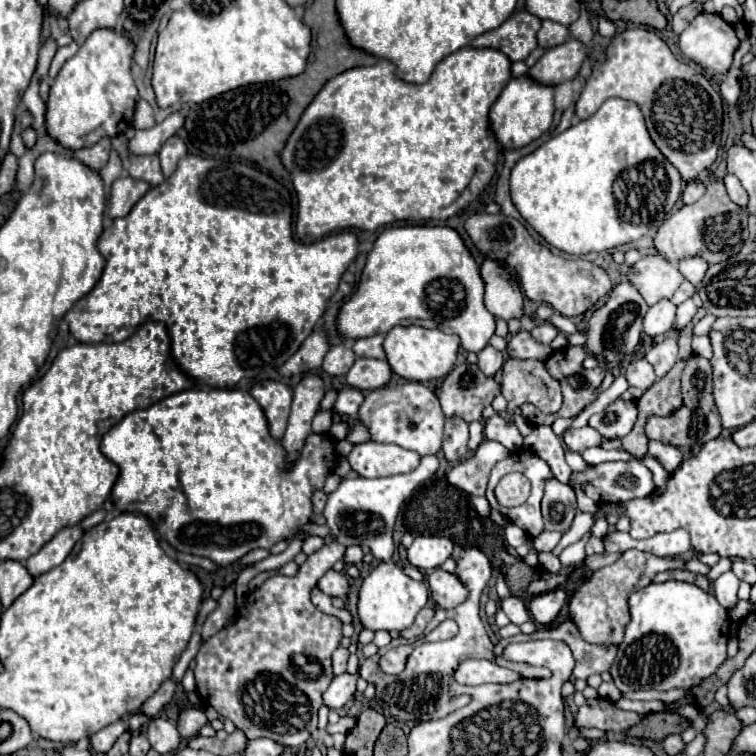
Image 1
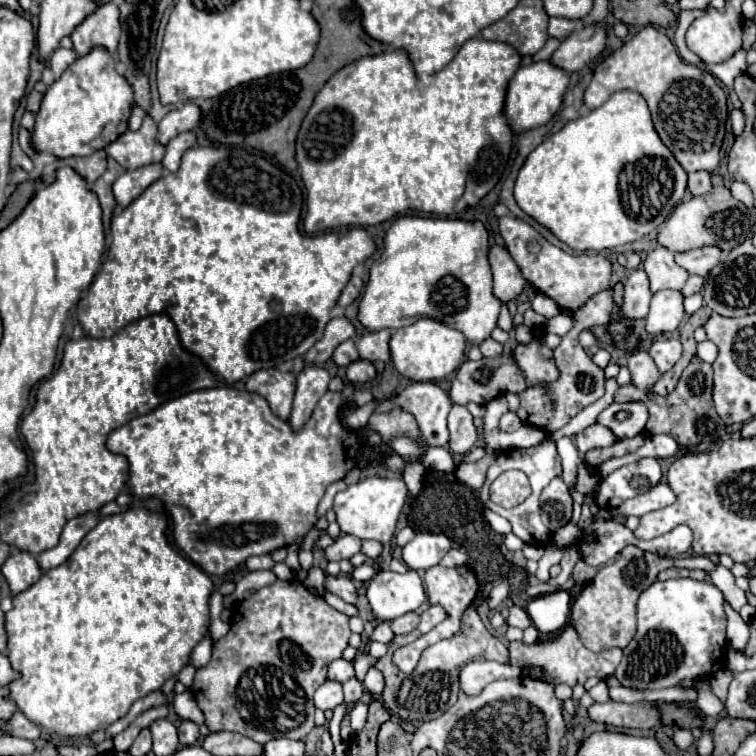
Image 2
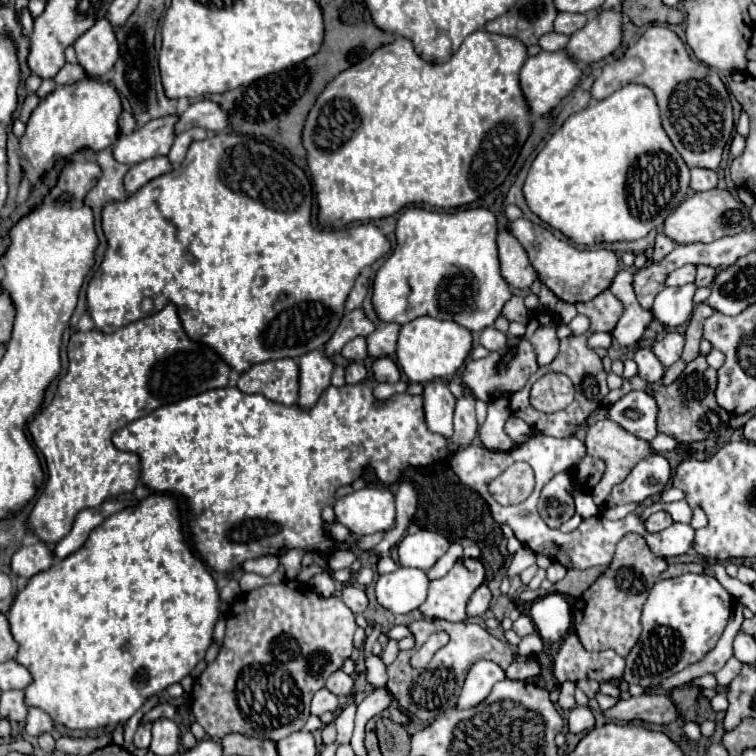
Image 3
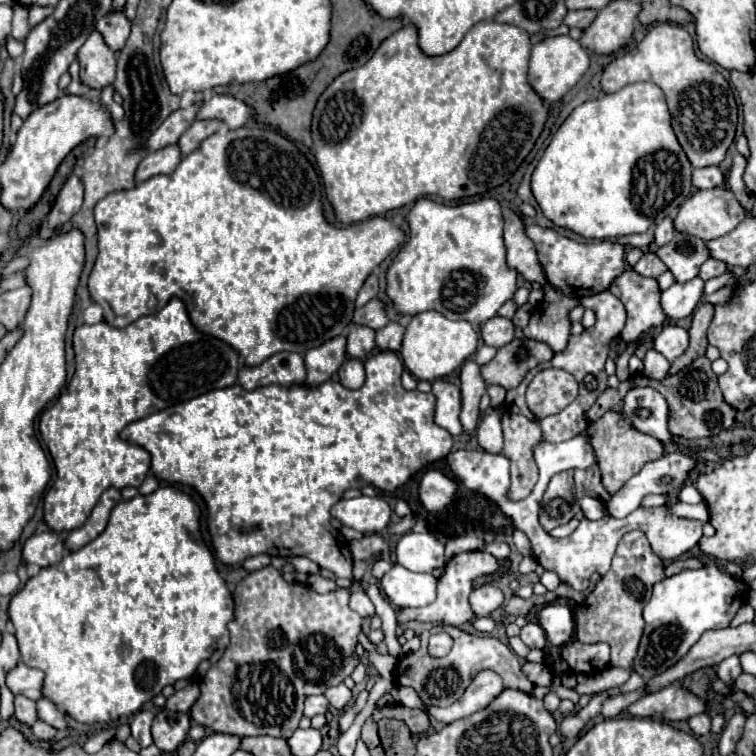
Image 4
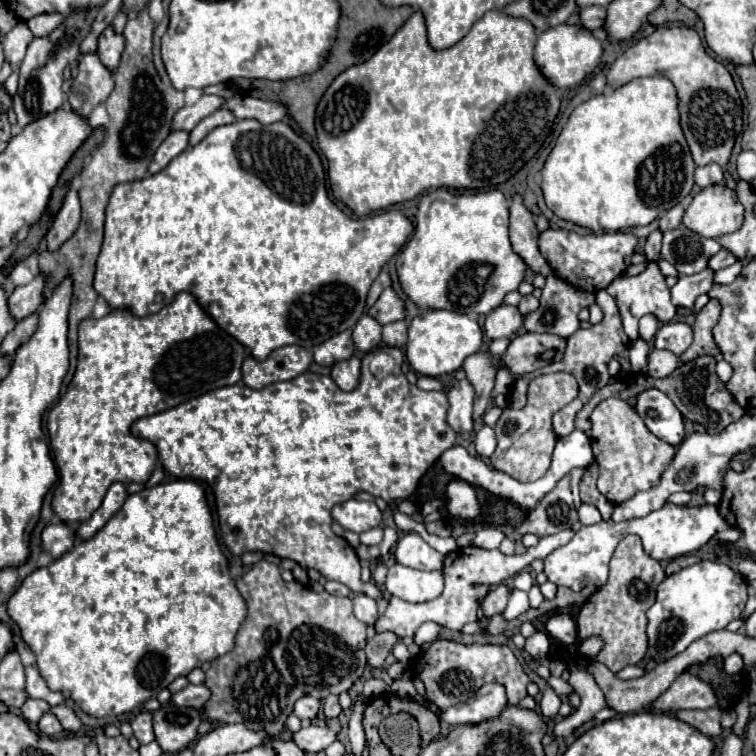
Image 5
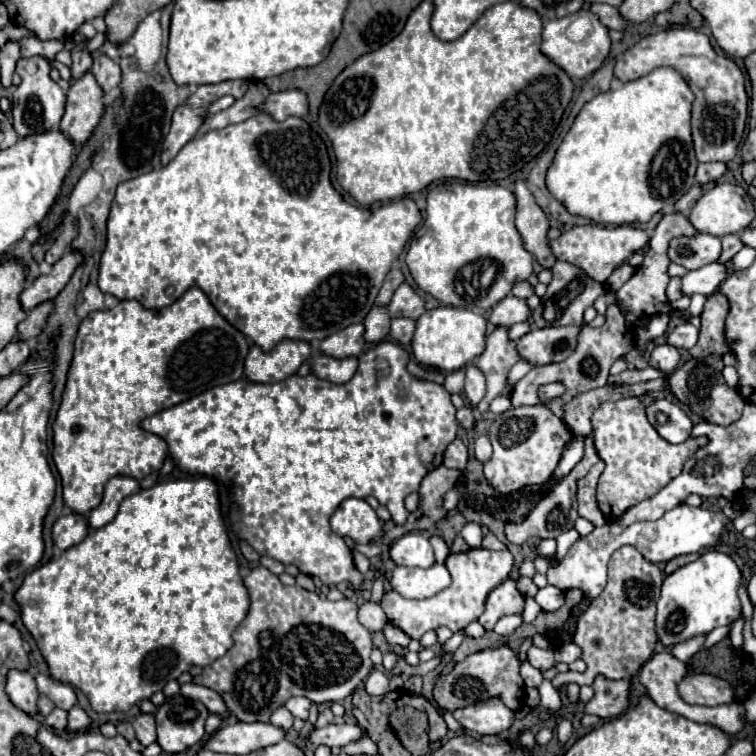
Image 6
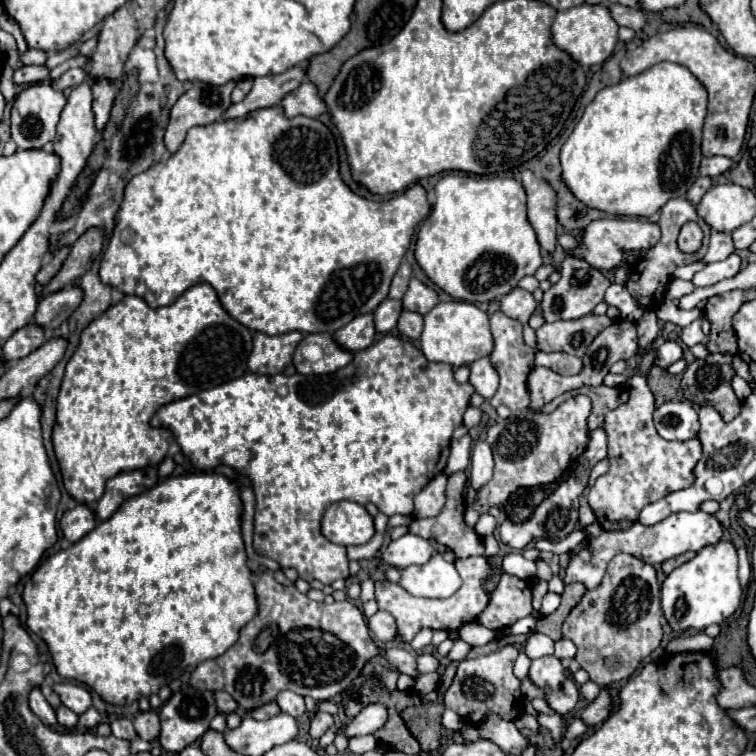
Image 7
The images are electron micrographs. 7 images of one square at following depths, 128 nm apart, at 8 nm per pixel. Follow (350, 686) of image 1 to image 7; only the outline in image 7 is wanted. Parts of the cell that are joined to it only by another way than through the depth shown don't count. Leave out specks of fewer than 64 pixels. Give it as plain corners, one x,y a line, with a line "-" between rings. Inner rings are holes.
286,690
286,692
280,692
278,698
276,698
276,704
280,706
282,712
294,716
294,718
300,718
304,712
306,712
306,706
304,706
304,698

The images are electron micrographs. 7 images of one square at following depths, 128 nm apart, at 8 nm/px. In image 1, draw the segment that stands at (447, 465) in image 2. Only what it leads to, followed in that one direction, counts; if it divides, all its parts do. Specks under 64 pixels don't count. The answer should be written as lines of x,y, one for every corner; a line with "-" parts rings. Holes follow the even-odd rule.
424,456
420,460
420,466
406,474
394,474
394,476
384,476
384,478
360,478
352,474
352,476
342,478
338,488
328,494
328,502
324,508
324,518
326,518
326,526
330,528
332,540
344,546
352,546
352,544
366,546
370,548
374,558
388,562
394,554
392,530
394,530
394,522
396,522
400,506
436,470
438,470
438,458

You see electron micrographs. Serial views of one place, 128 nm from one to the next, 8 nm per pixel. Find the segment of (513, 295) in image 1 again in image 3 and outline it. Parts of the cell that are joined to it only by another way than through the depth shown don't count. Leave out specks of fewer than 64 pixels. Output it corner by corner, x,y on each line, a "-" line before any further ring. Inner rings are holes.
508,230
498,234
498,260
500,272
510,288
524,290
530,288
530,284
536,280
536,272
530,266
524,248

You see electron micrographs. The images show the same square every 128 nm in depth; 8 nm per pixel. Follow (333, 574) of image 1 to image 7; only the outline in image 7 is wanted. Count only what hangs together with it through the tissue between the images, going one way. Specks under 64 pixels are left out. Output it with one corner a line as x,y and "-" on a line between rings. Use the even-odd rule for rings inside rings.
378,610
374,616
368,618
368,628
374,634
374,638
382,642
390,642
398,636
396,620
388,612
382,612
382,610

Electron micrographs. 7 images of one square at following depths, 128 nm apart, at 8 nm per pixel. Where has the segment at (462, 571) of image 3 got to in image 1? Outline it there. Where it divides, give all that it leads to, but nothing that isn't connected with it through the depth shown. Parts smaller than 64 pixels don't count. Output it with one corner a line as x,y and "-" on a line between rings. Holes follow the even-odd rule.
436,568
428,574
428,584
434,604
442,610
452,610
468,598
468,590
464,588
464,584
454,574
444,572
442,568

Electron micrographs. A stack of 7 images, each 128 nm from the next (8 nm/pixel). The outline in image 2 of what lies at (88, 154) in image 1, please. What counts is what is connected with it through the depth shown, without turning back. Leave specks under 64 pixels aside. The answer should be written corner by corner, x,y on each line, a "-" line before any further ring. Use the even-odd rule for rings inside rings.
96,150
90,156
72,156
72,158
56,158
52,160
52,164
48,164
44,168
46,174
46,182
50,184
54,180
54,170
60,166
72,166
88,184
94,184
106,170
106,152
104,150

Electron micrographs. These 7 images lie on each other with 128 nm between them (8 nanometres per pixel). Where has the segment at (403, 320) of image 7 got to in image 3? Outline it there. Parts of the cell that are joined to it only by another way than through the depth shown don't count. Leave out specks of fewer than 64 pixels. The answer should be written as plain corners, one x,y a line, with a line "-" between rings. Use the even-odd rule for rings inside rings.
384,324
376,328
376,332
366,336
368,342
368,354
372,358
386,358
392,356
396,350
396,340
398,340
398,324

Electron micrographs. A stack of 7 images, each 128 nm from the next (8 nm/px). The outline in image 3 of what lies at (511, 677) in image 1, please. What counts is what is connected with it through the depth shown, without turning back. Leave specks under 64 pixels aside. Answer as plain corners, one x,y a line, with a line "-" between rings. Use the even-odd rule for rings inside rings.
478,660
466,676
462,692
458,696
458,708
472,708
480,704
498,680
504,680
504,670
490,660

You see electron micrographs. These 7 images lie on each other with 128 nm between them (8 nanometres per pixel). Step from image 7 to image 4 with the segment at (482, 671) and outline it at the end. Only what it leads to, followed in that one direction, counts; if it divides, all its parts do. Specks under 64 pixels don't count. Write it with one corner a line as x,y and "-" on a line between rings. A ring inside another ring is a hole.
442,624
442,626
438,626
438,628
440,628
440,630
444,630
444,632
448,632
448,634
450,634
450,636
452,636
452,638
454,638
454,646
452,646
452,650
450,650
450,654
448,654
448,656
442,656
442,658
430,658
430,656
428,656
428,641
429,641
429,638
430,638
430,636
428,636
428,640
426,640
426,642
422,642
422,647
420,647
420,650
418,650
418,652
412,652
412,654
406,654
406,656
402,656
402,658
400,658
400,660
398,660
398,668
396,668
396,672
394,672
394,680
396,680
396,684
400,684
400,686
410,686
410,688
414,688
414,690
416,690
416,694
418,694
418,696
420,696
420,700
422,700
422,702
424,702
424,704
426,704
426,706
450,706
450,704
454,704
454,702
456,702
456,700
458,700
458,698
460,698
460,696
462,696
462,694
464,694
464,690
466,690
466,688
468,688
468,684
470,684
470,682
472,682
472,678
474,678
474,676
476,676
476,672
478,672
478,670
482,670
482,668
490,668
490,670
494,670
494,672
498,672
498,674
500,674
500,676
502,676
502,680
504,680
504,686
506,686
506,688
516,688
516,690
524,690
524,692
532,692
532,688
534,688
534,684
532,684
532,682
530,682
530,680
528,680
528,678
526,678
526,676
524,676
524,674
522,674
522,670
520,670
520,662
518,662
518,658
516,658
516,654
514,654
514,652
512,652
512,650
510,650
510,648
508,648
508,646
506,646
506,644
502,644
502,642
500,642
500,640
496,640
496,638
492,638
492,636
484,636
484,634
468,634
468,632
464,632
464,630
460,630
460,628
456,628
456,626
444,626
444,624

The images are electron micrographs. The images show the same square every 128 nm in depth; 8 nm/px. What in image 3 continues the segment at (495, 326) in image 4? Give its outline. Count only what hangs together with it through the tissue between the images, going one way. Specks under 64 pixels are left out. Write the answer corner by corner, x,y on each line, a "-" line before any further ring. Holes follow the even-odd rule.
488,326
488,328
480,334
480,344
482,344
486,350
496,352
496,350
500,350
500,348
506,346
506,334
502,334
502,332
498,332
496,328

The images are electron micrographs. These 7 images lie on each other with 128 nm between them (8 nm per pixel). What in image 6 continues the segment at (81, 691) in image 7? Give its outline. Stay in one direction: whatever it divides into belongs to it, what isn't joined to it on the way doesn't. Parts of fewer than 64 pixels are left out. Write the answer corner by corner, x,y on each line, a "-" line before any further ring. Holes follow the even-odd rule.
36,674
34,680
36,680
36,686
38,686
38,692
44,694
44,696
48,696
58,708
70,710
74,706
76,694
74,694
74,688
70,684
54,682
52,678
48,678
44,674

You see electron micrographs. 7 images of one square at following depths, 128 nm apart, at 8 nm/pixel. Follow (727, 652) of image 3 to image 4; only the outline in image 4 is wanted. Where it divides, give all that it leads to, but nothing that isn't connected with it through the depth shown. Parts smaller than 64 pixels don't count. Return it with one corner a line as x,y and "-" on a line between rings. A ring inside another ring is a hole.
640,686
634,692
626,692
626,694
618,694
618,696
610,696
604,700
602,704
602,716
604,718
614,718
618,714
622,714
626,710
626,706
630,706
632,702
636,702
638,698
642,698
648,692
646,686

